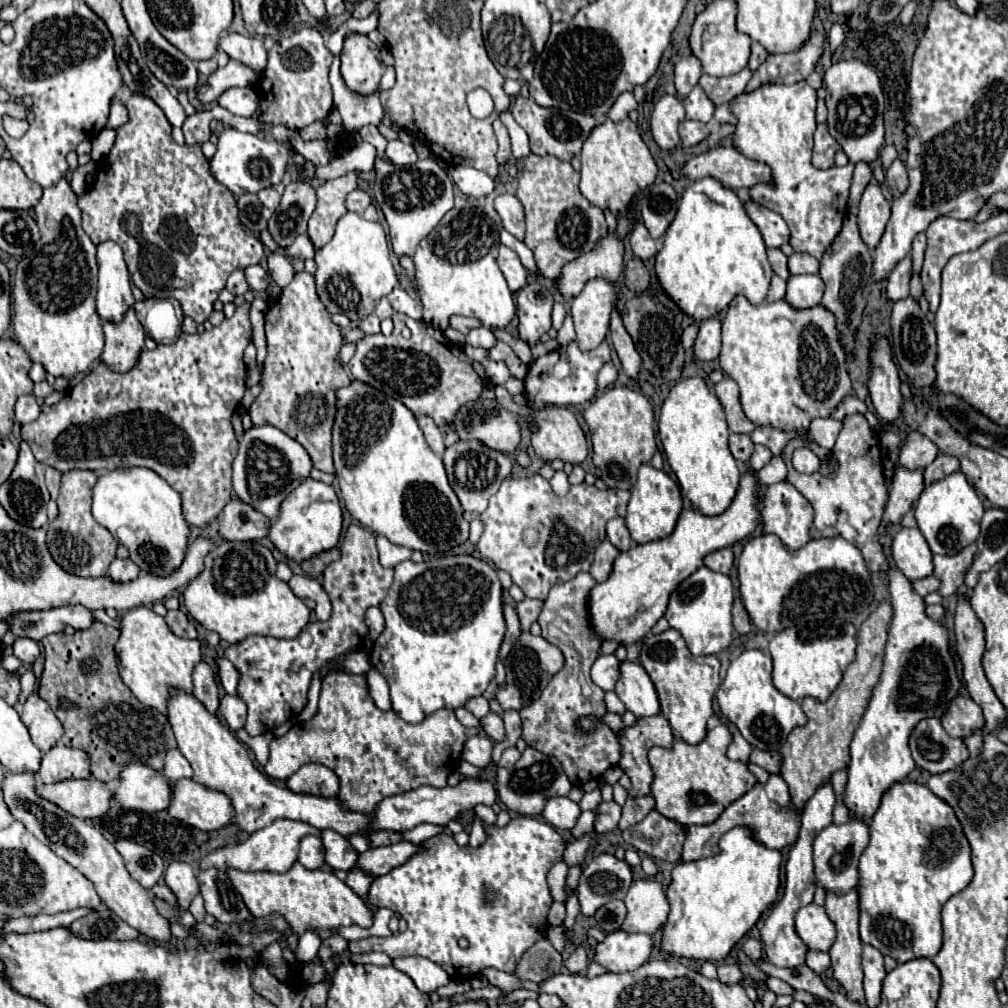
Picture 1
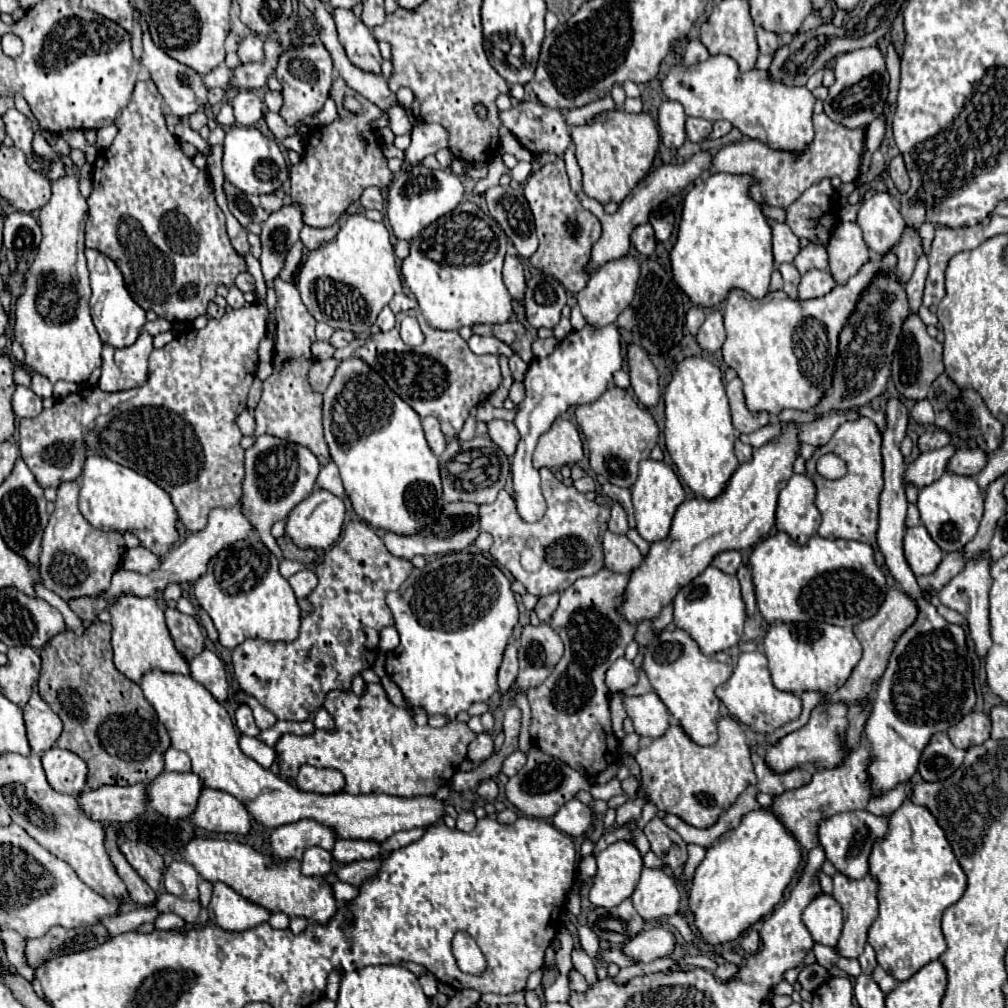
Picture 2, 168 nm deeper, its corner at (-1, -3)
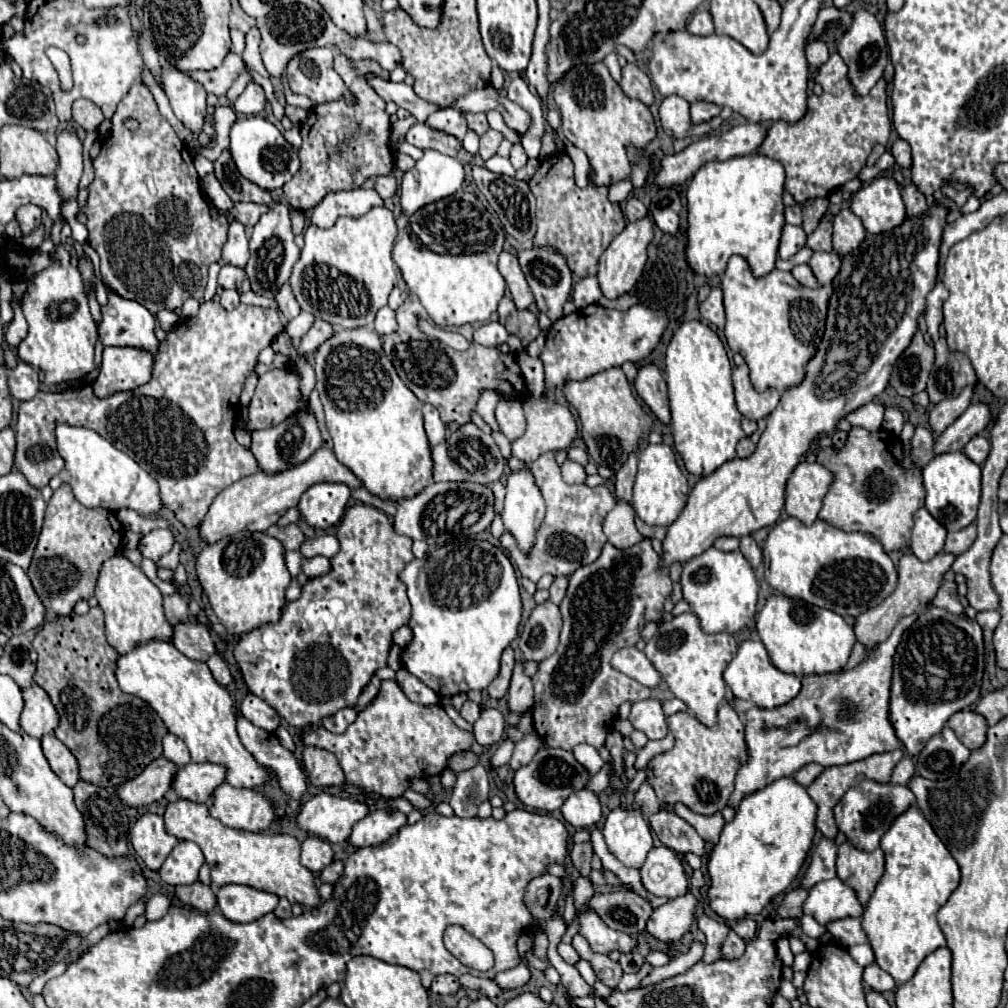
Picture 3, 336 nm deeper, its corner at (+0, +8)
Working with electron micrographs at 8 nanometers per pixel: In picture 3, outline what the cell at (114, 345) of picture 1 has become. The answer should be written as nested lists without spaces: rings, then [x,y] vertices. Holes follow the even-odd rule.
[[[105,348],[99,378],[93,382],[97,398],[133,390],[151,380],[153,358],[137,348]]]

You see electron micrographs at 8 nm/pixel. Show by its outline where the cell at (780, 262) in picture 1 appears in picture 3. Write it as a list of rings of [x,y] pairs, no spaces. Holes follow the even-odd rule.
[[[807,264],[795,266],[795,268],[791,270],[791,274],[793,274],[793,276],[799,280],[799,284],[803,284],[803,286],[809,286],[809,288],[819,288],[819,286],[821,286]]]

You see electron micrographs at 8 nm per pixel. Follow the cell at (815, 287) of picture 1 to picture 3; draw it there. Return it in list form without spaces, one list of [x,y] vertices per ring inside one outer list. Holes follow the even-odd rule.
[[[815,252],[809,266],[821,284],[831,284],[841,268],[841,256],[837,252]]]

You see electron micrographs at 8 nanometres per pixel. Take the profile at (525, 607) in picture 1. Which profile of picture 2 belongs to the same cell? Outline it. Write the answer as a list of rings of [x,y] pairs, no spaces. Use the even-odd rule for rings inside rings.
[[[558,593],[538,599],[538,603],[536,603],[534,611],[536,611],[536,615],[538,615],[538,619],[540,619],[542,623],[546,623],[546,621],[550,619],[550,615],[554,613],[554,609],[558,607],[558,599],[560,599],[560,595],[558,595]]]

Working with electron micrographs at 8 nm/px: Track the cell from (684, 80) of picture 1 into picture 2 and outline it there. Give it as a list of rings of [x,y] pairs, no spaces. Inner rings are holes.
[[[696,39],[696,41],[690,41],[688,47],[686,47],[686,53],[684,53],[684,63],[686,67],[692,67],[694,63],[702,63],[702,59],[708,59],[708,51],[706,47]]]

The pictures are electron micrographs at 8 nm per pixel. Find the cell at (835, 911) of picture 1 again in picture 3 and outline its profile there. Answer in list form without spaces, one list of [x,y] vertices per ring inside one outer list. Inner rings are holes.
[[[845,840],[839,846],[837,876],[857,892],[859,902],[863,906],[871,898],[879,878],[883,876],[883,870],[885,870],[885,854],[881,848],[873,852],[865,852],[853,848],[849,840]]]

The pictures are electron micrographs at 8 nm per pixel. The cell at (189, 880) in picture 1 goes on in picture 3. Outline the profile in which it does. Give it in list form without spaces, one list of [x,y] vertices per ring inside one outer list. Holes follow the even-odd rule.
[[[179,840],[179,844],[173,848],[173,852],[163,862],[159,876],[163,882],[171,886],[193,884],[197,880],[197,872],[203,862],[205,862],[203,852],[195,842]]]

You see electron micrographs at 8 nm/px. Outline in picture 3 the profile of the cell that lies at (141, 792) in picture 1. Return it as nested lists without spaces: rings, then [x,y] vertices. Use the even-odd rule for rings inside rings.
[[[203,762],[203,764],[187,764],[177,772],[177,780],[173,780],[173,790],[179,798],[193,802],[207,802],[213,798],[217,786],[225,782],[225,766]]]

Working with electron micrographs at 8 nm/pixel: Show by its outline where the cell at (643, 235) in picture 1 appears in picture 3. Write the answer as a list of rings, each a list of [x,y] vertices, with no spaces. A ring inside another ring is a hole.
[[[629,196],[627,198],[627,204],[625,204],[625,216],[627,216],[629,222],[635,222],[635,220],[647,216],[647,208],[643,206],[643,202],[639,198]]]

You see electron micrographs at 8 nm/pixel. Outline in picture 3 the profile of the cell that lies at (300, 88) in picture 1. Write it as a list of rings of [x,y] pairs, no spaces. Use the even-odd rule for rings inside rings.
[[[309,48],[297,54],[287,64],[287,78],[291,90],[295,94],[307,96],[313,104],[333,102],[341,96],[344,96],[348,104],[356,102],[355,96],[333,70],[331,48]]]

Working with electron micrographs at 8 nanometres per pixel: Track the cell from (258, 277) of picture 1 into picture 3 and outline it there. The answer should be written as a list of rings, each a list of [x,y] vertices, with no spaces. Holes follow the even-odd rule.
[[[223,266],[221,272],[219,272],[217,282],[219,282],[221,288],[239,290],[243,278],[245,278],[245,270],[243,270],[243,268],[237,268],[237,266]]]

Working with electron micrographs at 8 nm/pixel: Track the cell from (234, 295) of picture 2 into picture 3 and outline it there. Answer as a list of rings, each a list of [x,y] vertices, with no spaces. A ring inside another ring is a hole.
[[[223,290],[219,304],[221,304],[225,310],[237,308],[237,306],[239,306],[239,292],[237,292],[237,290]]]

